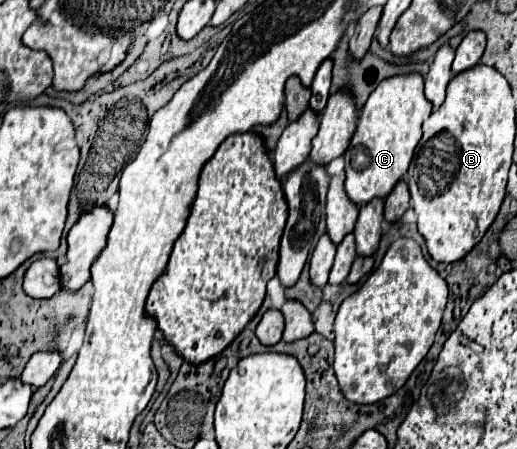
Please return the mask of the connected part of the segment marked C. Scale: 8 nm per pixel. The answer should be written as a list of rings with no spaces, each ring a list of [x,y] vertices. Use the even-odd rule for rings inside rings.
[[[420,74],[394,76],[384,80],[364,104],[354,138],[344,154],[348,198],[362,206],[374,198],[386,198],[396,182],[406,174],[414,148],[422,136],[422,122],[430,116],[432,104],[424,98]]]

